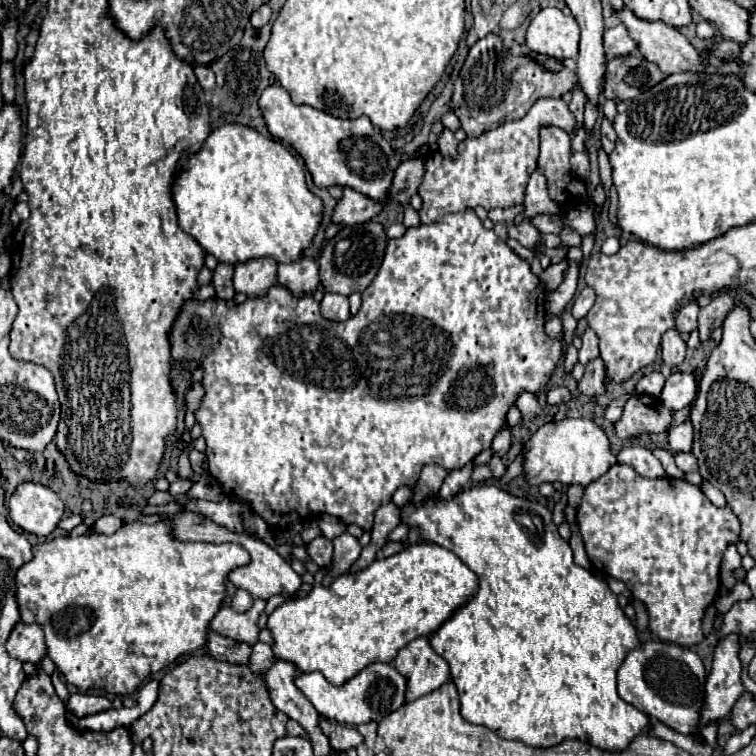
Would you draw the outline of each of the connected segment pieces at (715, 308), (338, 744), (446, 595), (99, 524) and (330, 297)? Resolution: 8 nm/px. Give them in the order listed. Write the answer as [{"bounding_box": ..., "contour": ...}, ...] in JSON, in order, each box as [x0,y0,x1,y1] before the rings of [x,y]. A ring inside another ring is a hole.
[{"bounding_box":[698,294,734,342],"contour":[[[720,294],[720,296],[712,298],[712,302],[708,306],[700,308],[700,318],[698,318],[700,342],[706,342],[712,334],[712,330],[722,326],[724,318],[730,314],[732,308],[734,308],[734,302],[728,294]]]},{"bounding_box":[320,718,364,752],"contour":[[[320,718],[320,726],[322,726],[324,734],[330,738],[330,744],[332,744],[332,748],[336,752],[356,748],[358,744],[364,742],[364,736],[354,726],[344,726],[344,724],[328,722],[326,718]]]},{"bounding_box":[268,544,478,684],"contour":[[[412,544],[402,552],[374,560],[358,574],[342,574],[328,588],[316,584],[304,598],[286,600],[268,616],[268,628],[274,634],[276,658],[290,660],[300,672],[322,672],[330,684],[344,684],[360,668],[372,662],[392,662],[398,650],[418,636],[434,634],[458,608],[462,608],[478,590],[478,576],[450,550],[432,544]]]},{"bounding_box":[90,514,122,534],"contour":[[[106,514],[106,516],[98,518],[90,530],[98,532],[98,534],[114,534],[120,526],[122,526],[122,520],[120,520],[120,518]]]},{"bounding_box":[320,292,350,322],"contour":[[[326,292],[322,302],[320,302],[320,310],[322,310],[322,316],[326,320],[332,320],[332,322],[344,322],[344,320],[350,318],[348,298],[340,296],[340,294]]]}]

